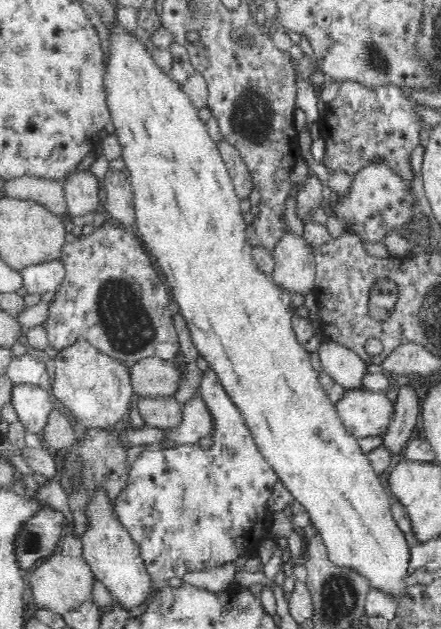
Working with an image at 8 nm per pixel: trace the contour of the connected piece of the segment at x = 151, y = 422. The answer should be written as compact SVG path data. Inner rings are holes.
M139 398L138 411L148 427L156 429L172 429L178 427L183 420L183 412L178 401L172 398Z

